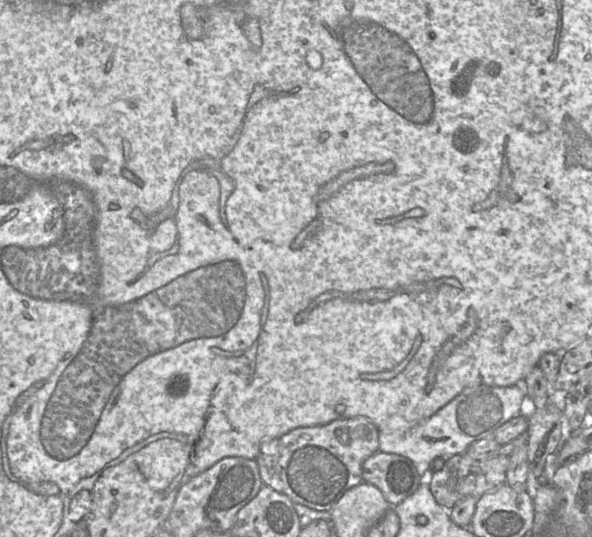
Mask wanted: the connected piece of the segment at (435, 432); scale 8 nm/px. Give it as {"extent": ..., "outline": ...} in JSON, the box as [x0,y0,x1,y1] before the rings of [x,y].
{"extent":[379,385,525,478],"outline":[[[517,385],[468,387],[437,413],[423,421],[406,429],[391,432],[379,430],[379,451],[410,459],[422,478],[435,458],[444,457],[447,460],[454,455],[464,454],[472,443],[492,437],[496,429],[520,415],[524,397],[525,394]]]}

